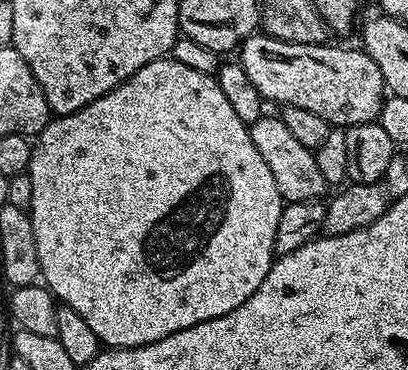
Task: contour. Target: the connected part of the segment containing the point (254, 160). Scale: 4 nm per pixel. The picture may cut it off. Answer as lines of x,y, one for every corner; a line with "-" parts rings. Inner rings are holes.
172,57
143,65
143,69
127,77
127,81
103,97
91,101
91,105
70,115
50,118
48,125
35,136
27,174
31,177
29,220
35,233
35,249
39,249
44,286
48,287
58,304
75,309
106,348
151,345
171,333
179,333
179,329
223,317
231,313
231,309
239,309
239,305
243,305
243,301
247,301
247,297
263,285
263,277
267,277
273,268
275,229
279,226
279,213
283,206
279,185
275,185
275,177
271,169
267,169
267,161
259,157
259,149
255,149
251,141
247,124
241,120
239,113
235,113
235,109
231,109
227,97
223,97
223,89
219,89
216,78
199,73
199,69
179,65
179,61

